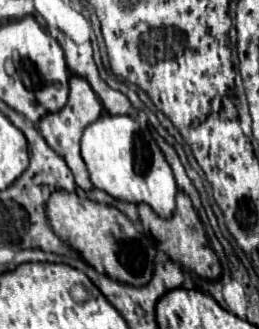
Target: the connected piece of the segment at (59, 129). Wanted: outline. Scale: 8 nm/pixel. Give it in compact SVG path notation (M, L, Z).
M72 76L70 78L70 96L68 96L68 104L64 106L64 110L56 112L56 114L48 114L40 120L38 124L38 130L40 134L44 136L44 140L48 142L48 146L66 160L68 168L72 170L74 174L74 180L76 184L82 188L82 190L92 190L92 182L88 178L88 170L86 170L86 164L80 156L80 138L82 138L82 132L86 126L90 126L92 122L96 122L100 116L104 114L104 108L102 108L102 102L98 100L98 96L92 92L90 84L80 78L80 76Z

